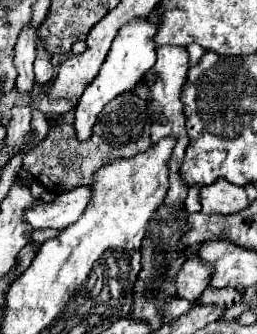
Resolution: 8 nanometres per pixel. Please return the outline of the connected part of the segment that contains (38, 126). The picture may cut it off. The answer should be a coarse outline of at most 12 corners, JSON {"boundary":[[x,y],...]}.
{"boundary":[[32,110],[30,125],[35,144],[46,137],[50,125],[38,110]]}

